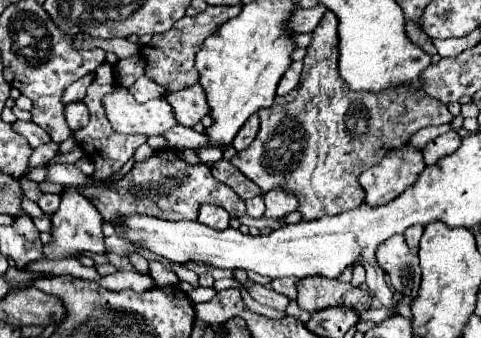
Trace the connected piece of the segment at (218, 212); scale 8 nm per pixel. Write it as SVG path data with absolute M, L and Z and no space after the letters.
M203 205L199 209L199 223L211 227L211 229L217 229L217 231L223 231L229 227L229 213L221 207L215 207L215 205Z

